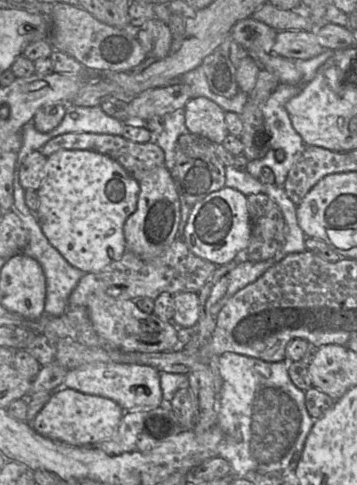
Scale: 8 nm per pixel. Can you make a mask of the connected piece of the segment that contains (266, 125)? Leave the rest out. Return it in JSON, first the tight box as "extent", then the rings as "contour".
{"extent":[247,50,333,186],"contour":[[[325,50],[320,55],[311,59],[295,61],[295,65],[301,72],[300,82],[296,85],[280,84],[265,102],[260,111],[260,116],[253,119],[253,142],[256,142],[258,150],[266,151],[260,158],[247,164],[247,172],[254,178],[259,177],[259,173],[262,172],[261,169],[263,167],[268,167],[275,175],[275,183],[272,185],[282,186],[284,184],[290,169],[297,162],[306,146],[301,136],[293,128],[285,105],[313,79],[318,69],[333,55],[333,50]]]}

